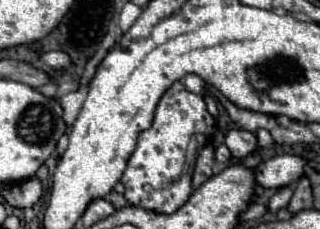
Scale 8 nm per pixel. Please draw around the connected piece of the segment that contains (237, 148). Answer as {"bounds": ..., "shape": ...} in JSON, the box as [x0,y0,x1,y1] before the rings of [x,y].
{"bounds":[225,128,257,158],"shape":[[[233,128],[225,136],[225,144],[231,150],[231,156],[245,158],[249,152],[253,152],[257,148],[257,136],[253,132],[249,132],[249,130]]]}

